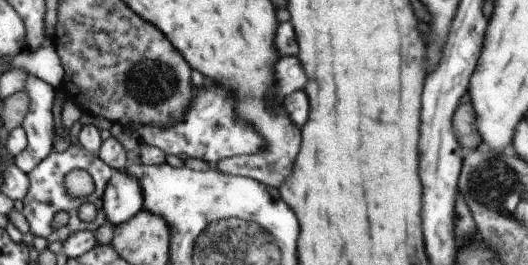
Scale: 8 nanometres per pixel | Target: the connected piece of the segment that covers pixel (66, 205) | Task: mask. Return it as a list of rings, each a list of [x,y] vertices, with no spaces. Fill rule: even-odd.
[[[79,143],[71,144],[63,153],[51,152],[33,171],[27,174],[30,186],[27,195],[22,199],[24,203],[22,214],[29,222],[30,232],[35,236],[47,239],[49,244],[54,241],[61,241],[63,243],[76,231],[87,230],[88,232],[94,232],[98,227],[107,222],[106,213],[103,211],[102,197],[106,185],[113,177],[114,172],[115,170],[108,166],[98,155],[88,152]],[[75,169],[85,170],[91,174],[94,181],[94,190],[89,197],[74,198],[67,193],[64,179],[70,171]],[[87,202],[93,203],[97,210],[96,218],[91,222],[83,222],[77,214],[79,207]],[[59,211],[68,213],[69,221],[67,225],[56,228],[52,222]]]

